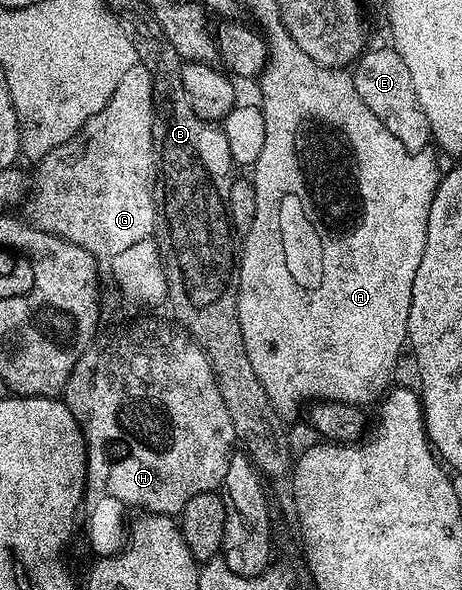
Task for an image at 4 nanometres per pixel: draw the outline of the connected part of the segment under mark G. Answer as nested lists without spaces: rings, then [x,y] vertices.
[[[135,64],[126,69],[124,80],[116,84],[116,92],[106,99],[100,112],[86,121],[67,142],[54,146],[37,159],[38,171],[32,174],[32,189],[24,202],[29,225],[84,248],[98,260],[113,260],[130,245],[151,237],[156,230],[156,194],[150,191],[152,163],[156,158],[153,123],[152,80],[141,64]]]

